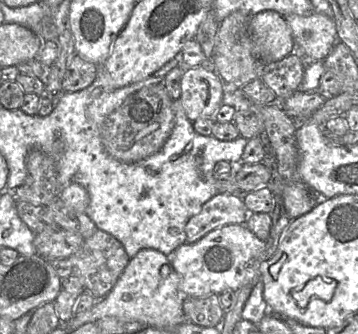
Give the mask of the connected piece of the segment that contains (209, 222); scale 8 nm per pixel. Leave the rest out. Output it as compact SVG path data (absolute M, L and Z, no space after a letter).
M217 193L205 202L200 212L192 216L185 226L186 242L195 243L207 233L228 224L245 225L250 212L244 204L243 196L239 194Z

